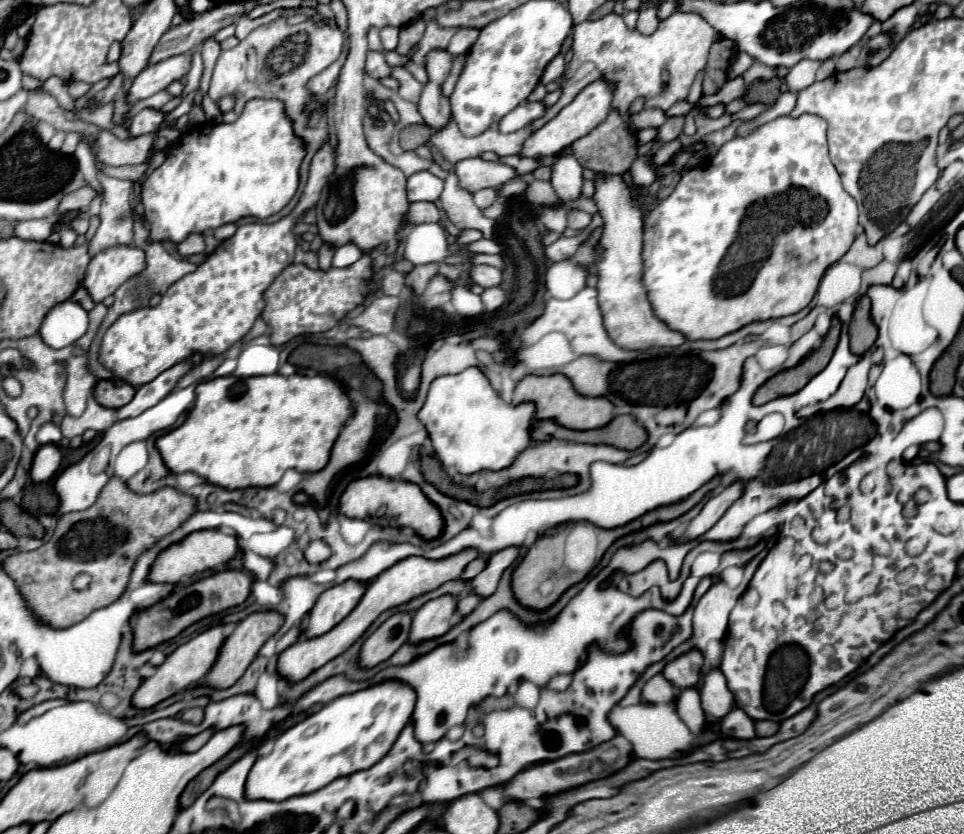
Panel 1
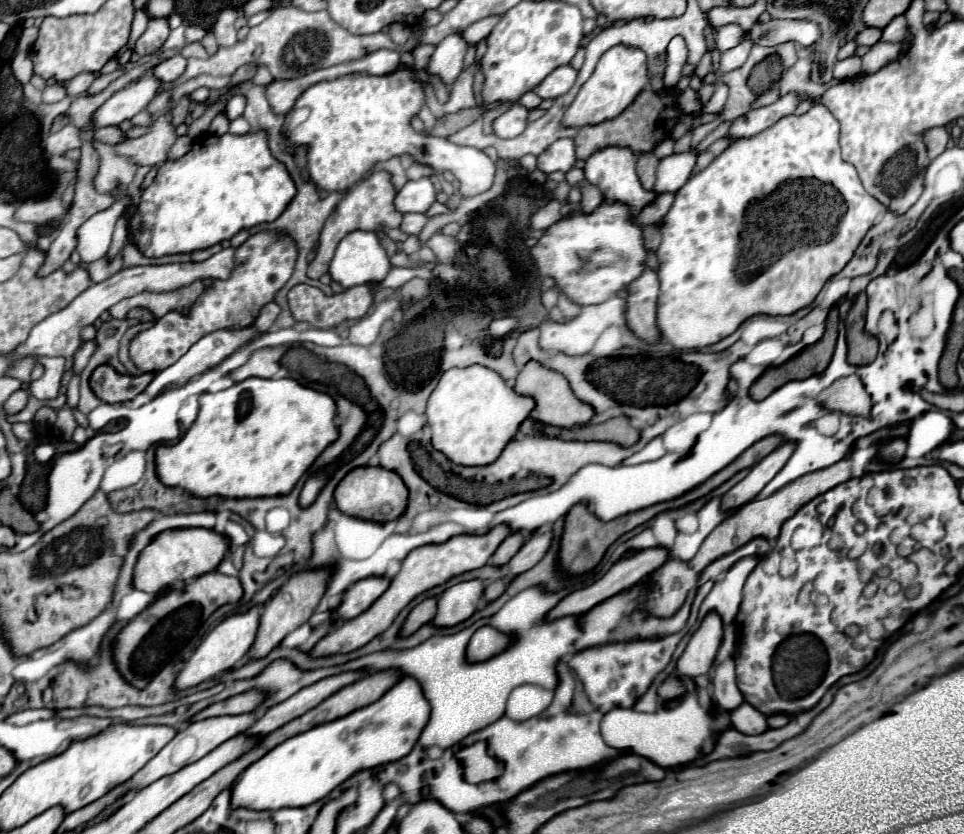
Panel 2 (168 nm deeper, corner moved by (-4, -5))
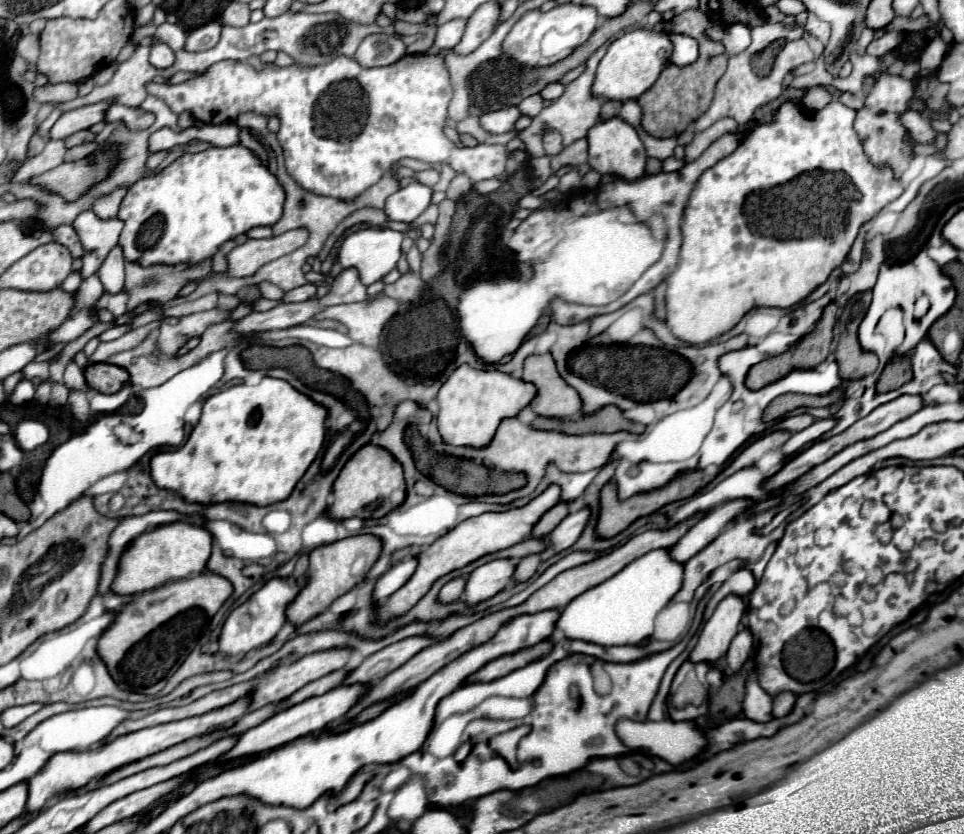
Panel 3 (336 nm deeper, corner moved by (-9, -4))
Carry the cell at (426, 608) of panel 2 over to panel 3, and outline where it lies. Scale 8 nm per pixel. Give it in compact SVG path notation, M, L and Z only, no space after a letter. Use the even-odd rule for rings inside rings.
M455 578L455 580L447 582L447 584L441 588L441 592L439 592L437 600L439 600L441 604L451 604L451 602L457 602L457 600L461 598L463 588L465 588L465 580L463 580L463 578Z

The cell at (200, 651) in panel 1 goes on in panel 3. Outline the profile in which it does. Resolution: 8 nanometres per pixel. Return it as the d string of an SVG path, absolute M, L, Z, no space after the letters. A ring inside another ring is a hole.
M271 578L245 604L235 608L227 616L227 620L221 628L217 654L221 654L221 656L239 656L239 654L247 654L249 650L255 650L255 648L261 648L261 646L269 644L273 640L273 636L279 632L279 628L285 624L285 606L297 596L301 586L303 586L303 580L301 582L291 582L287 578Z

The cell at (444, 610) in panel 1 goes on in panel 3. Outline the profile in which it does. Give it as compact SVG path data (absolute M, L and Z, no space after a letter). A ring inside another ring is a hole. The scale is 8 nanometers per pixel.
M493 560L485 566L479 566L467 578L461 600L467 606L477 606L479 602L489 600L491 596L495 596L497 592L509 586L513 570L515 570L513 560Z

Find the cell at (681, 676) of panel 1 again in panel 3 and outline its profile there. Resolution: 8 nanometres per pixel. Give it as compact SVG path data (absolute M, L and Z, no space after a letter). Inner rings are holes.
M737 596L723 598L713 612L713 616L705 622L697 646L691 650L691 662L707 662L713 664L721 656L725 656L733 636L737 634L739 622L745 612L745 600Z

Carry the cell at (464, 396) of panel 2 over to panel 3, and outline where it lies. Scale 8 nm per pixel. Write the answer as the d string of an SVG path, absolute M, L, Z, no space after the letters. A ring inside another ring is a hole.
M461 364L437 394L439 416L437 426L445 444L485 448L491 444L501 420L515 418L537 396L537 388L499 370L475 370Z

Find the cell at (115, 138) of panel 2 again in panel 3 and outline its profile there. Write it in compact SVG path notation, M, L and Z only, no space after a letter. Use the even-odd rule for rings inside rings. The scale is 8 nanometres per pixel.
M81 130L81 132L71 134L69 138L65 138L65 144L67 144L67 148L73 148L73 146L79 146L79 144L91 142L93 138L95 138L95 134L91 130Z

